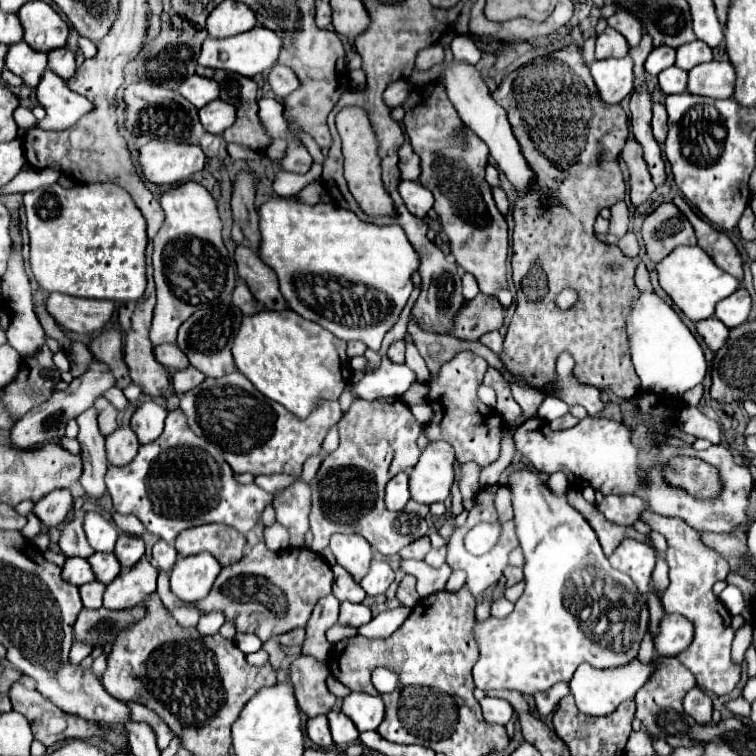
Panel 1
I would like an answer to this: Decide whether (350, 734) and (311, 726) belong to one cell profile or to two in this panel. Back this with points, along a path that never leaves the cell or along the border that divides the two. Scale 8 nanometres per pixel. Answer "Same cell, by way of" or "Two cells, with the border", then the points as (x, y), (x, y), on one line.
Two cells, with the border (327, 716), (335, 747)

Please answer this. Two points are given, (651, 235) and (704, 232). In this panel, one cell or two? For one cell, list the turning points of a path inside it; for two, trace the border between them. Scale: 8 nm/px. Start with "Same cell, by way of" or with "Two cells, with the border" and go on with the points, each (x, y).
Two cells, with the border (671, 201), (692, 224), (697, 237), (697, 244)

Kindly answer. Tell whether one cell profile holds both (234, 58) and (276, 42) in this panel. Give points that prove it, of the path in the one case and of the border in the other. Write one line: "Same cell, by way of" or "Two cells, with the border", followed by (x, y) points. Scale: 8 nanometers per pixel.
Same cell, by way of (256, 55)

